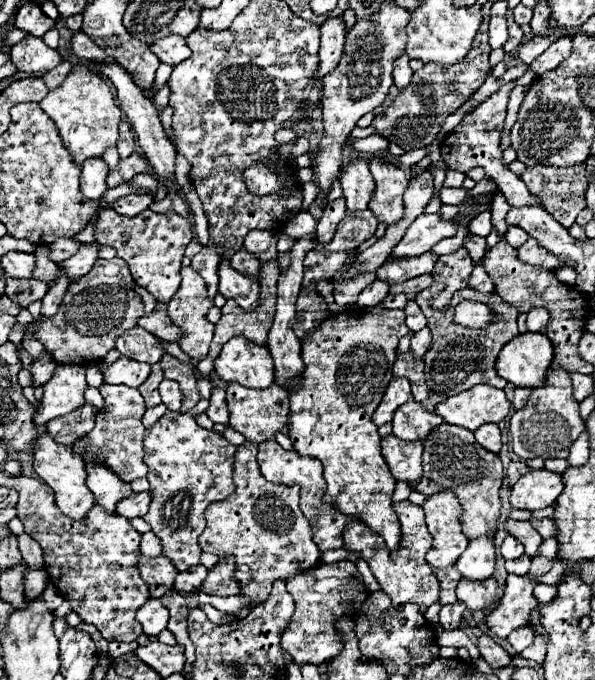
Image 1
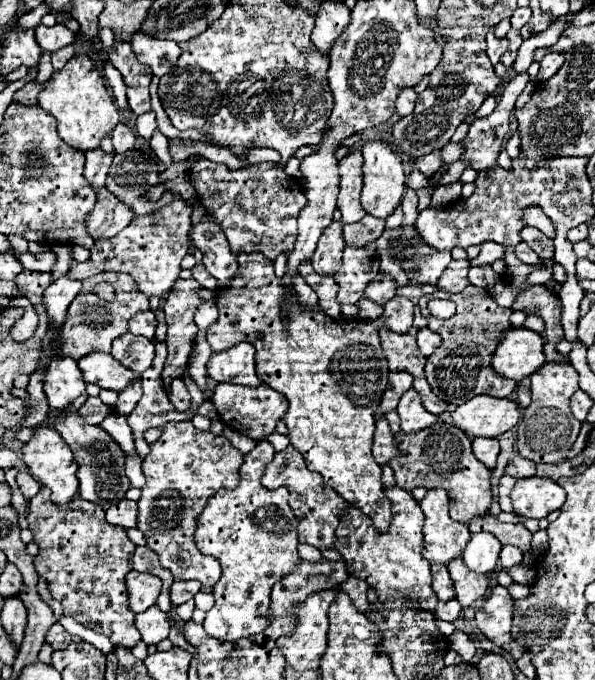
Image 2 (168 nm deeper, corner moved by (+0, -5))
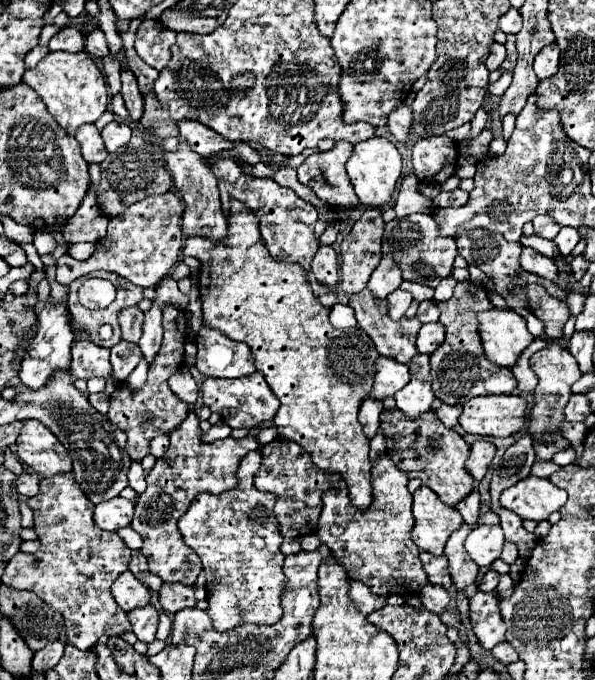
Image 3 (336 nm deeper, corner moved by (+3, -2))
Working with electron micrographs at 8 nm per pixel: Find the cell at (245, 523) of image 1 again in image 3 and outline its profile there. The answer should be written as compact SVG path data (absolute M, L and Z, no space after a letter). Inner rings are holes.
M260 451L248 453L238 469L238 487L224 491L220 495L200 493L188 513L178 519L178 529L182 533L184 543L200 557L204 573L206 573L206 591L208 591L208 615L214 623L216 631L228 631L242 623L256 623L256 625L274 625L282 617L280 597L286 587L286 577L282 573L284 555L280 553L282 535L276 525L276 517L272 515L276 495L262 493L254 487L252 477L260 469L262 455Z

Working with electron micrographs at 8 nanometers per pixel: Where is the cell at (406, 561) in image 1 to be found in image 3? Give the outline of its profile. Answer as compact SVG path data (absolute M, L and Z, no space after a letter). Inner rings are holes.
M386 453L372 461L372 503L368 509L360 511L352 505L344 479L324 493L322 503L316 537L334 553L352 581L362 581L374 595L400 595L404 599L414 597L416 591L424 587L424 581L428 579L422 571L420 551L410 539L414 517L412 495L408 493L408 473L398 469Z

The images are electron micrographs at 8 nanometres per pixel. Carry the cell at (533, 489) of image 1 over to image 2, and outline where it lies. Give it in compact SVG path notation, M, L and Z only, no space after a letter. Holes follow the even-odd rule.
M531 476L517 480L511 490L511 502L515 514L541 520L565 504L565 490L555 480Z

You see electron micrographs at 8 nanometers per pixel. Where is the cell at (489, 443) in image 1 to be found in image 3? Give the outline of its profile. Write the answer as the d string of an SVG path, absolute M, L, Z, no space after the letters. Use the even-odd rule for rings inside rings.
M490 441L472 443L470 457L466 461L466 471L472 475L474 481L480 481L486 475L488 467L490 467L490 463L494 459L494 453L496 453L496 447Z

